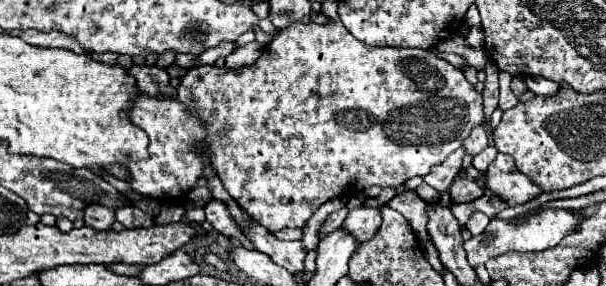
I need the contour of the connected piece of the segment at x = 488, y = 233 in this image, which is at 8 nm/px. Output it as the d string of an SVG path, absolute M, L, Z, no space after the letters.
M543 208L537 210L533 216L517 222L517 220L491 220L483 234L473 236L465 242L467 260L471 266L485 264L491 258L497 258L505 252L541 252L547 248L557 246L567 234L581 230L581 216L577 216L581 210L565 210L565 208Z

